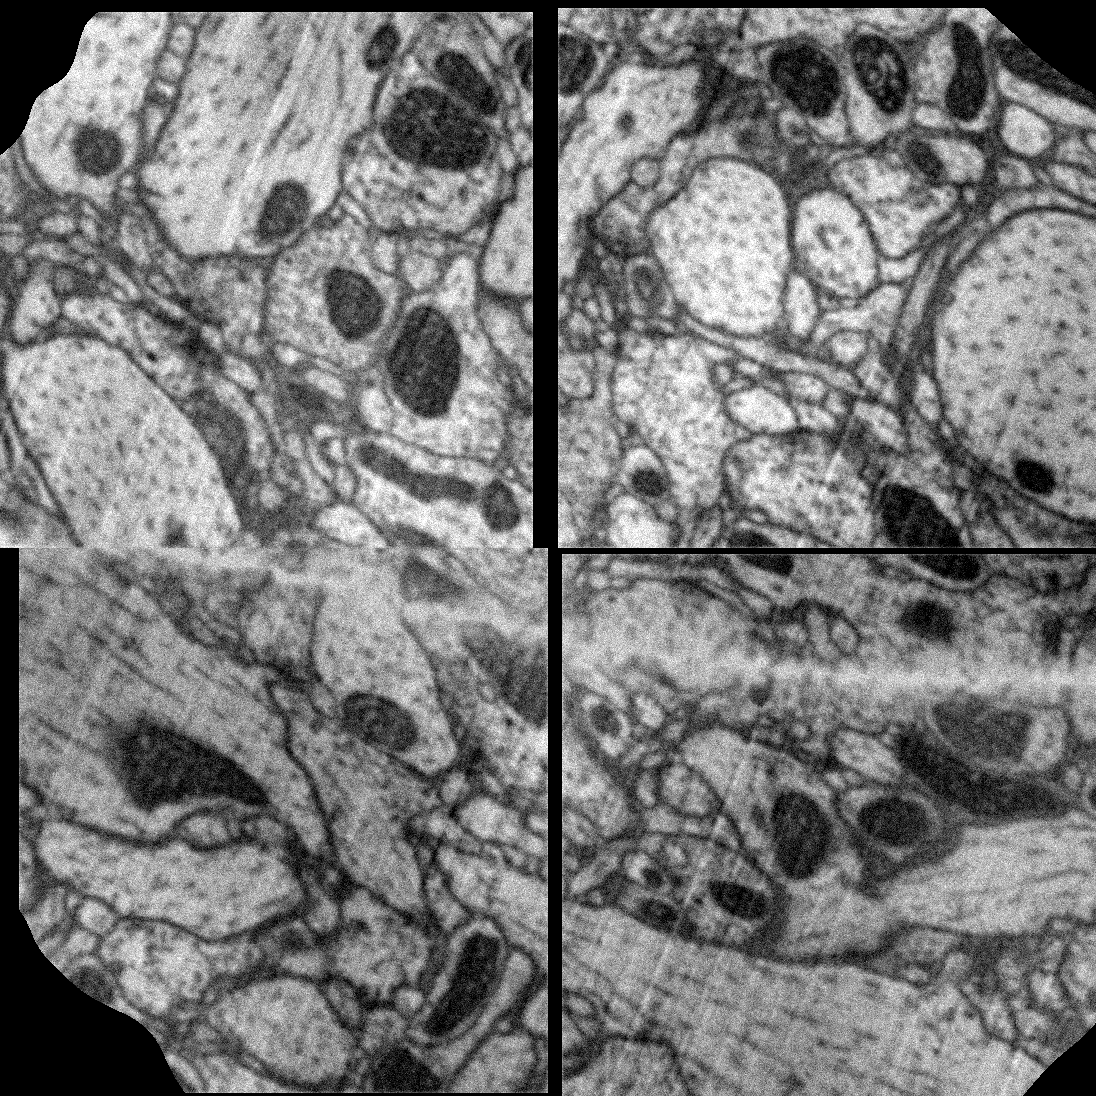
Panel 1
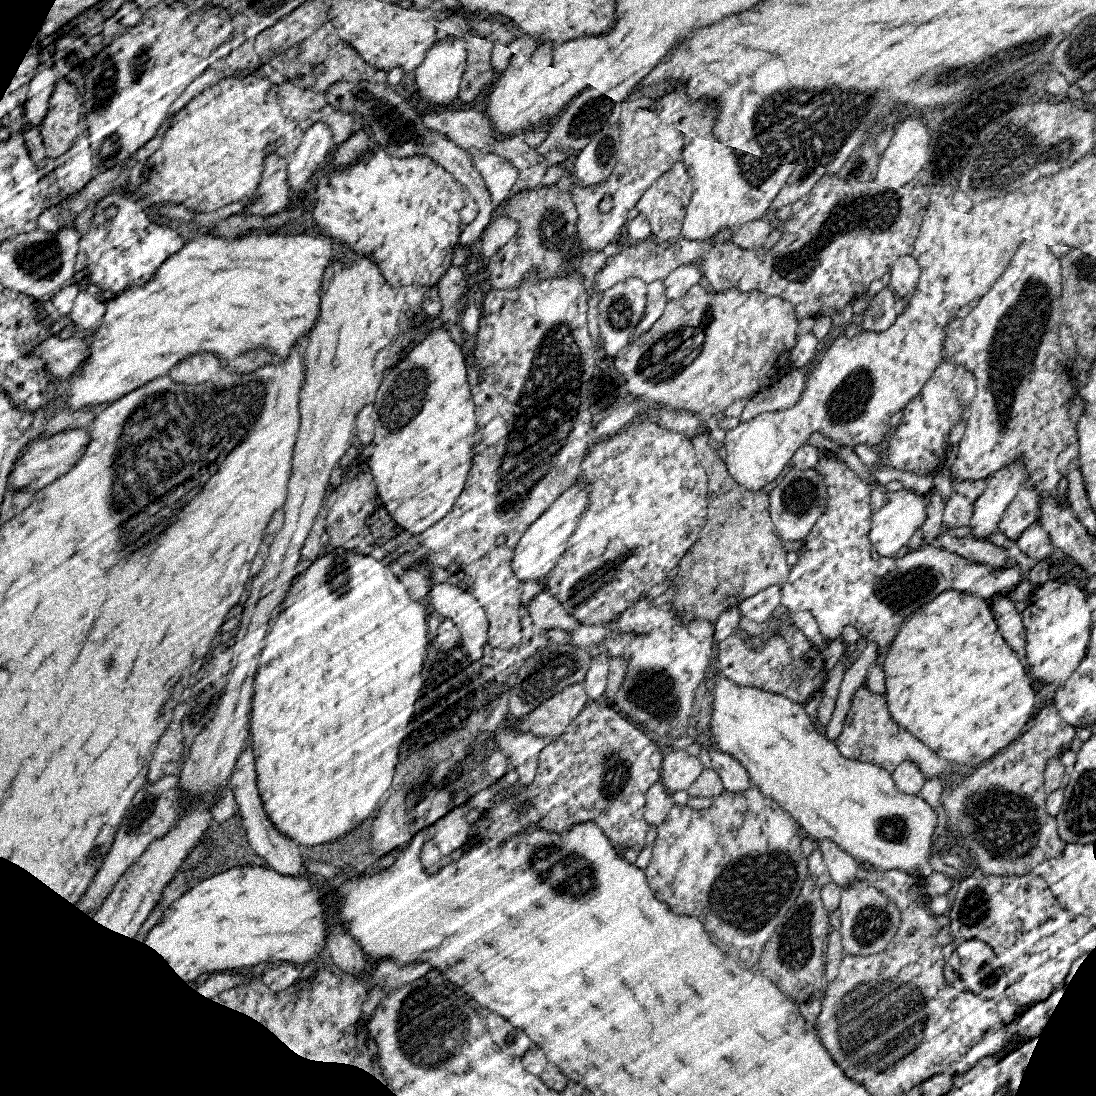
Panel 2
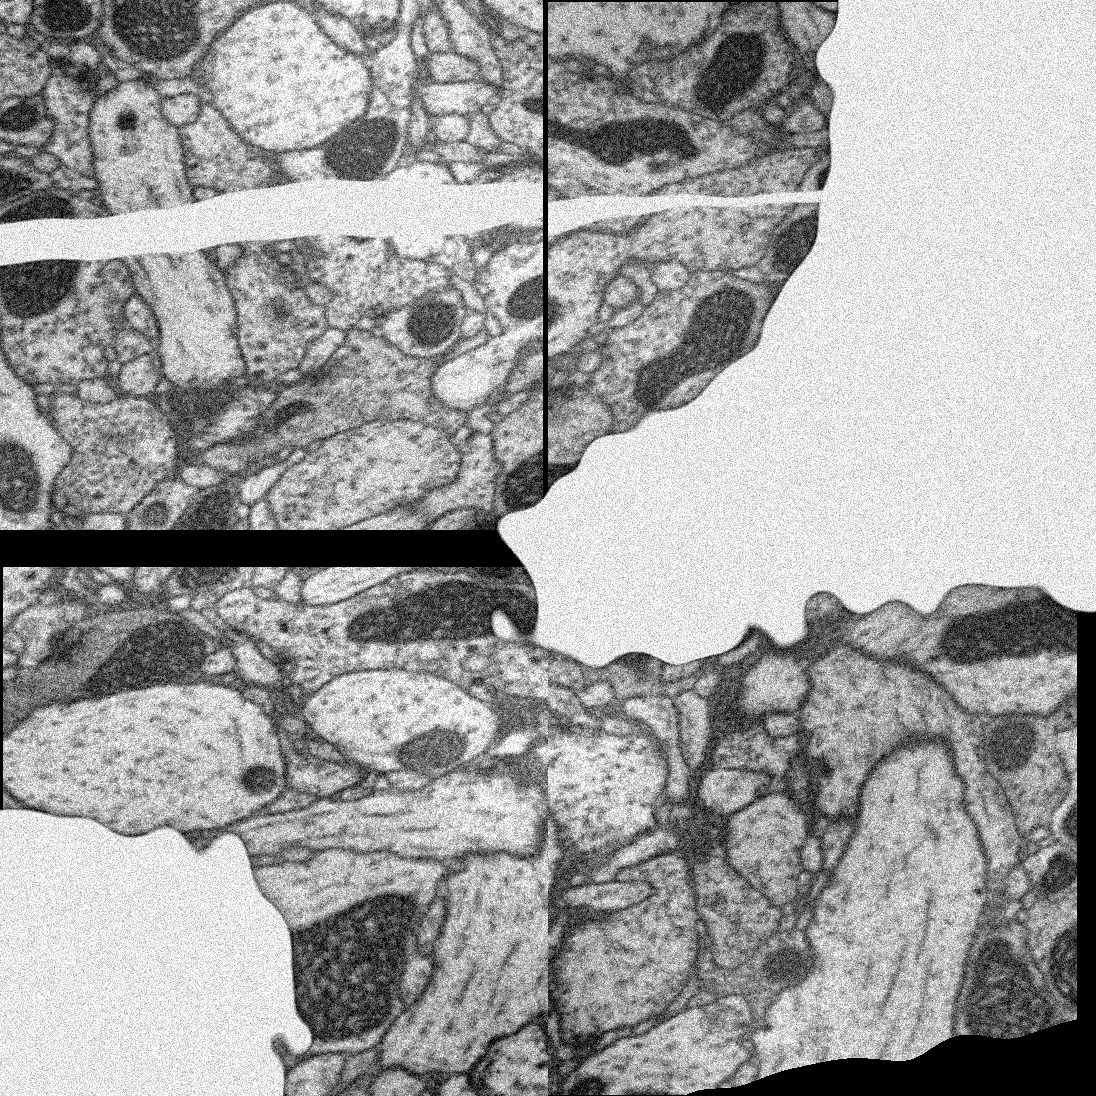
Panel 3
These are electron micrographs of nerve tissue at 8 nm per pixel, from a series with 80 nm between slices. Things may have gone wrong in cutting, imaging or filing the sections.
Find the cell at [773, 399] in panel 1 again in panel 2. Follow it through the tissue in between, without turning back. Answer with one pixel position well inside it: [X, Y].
[897, 517]

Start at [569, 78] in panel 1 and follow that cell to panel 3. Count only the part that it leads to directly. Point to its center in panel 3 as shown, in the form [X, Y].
[20, 120]

